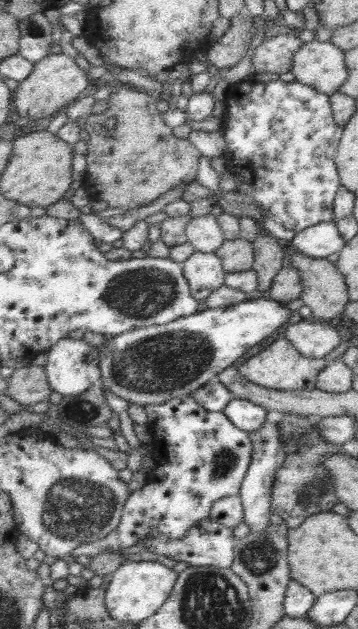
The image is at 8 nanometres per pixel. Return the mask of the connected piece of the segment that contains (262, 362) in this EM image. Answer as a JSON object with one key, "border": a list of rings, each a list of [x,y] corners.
{"border":[[[285,337],[275,340],[239,369],[248,380],[276,390],[316,390],[319,388],[320,373],[331,364],[328,360],[309,358],[294,342]]]}

